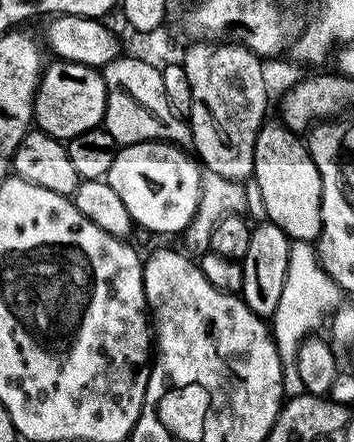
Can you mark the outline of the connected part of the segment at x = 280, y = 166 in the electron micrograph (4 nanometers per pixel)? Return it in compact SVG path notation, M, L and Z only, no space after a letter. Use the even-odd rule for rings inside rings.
M266 121L255 140L254 170L252 181L257 182L257 190L261 193L261 206L265 209L264 217L273 222L292 241L316 243L321 224L321 173L315 160L309 154L308 145L301 142L294 131L287 129L280 121Z

